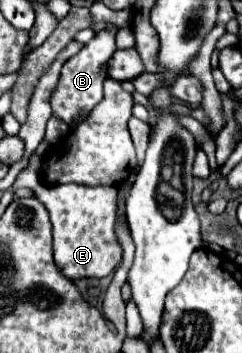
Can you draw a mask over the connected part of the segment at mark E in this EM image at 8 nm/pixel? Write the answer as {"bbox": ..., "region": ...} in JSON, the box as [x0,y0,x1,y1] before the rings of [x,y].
{"bbox":[33,184,121,280],"region":[[[59,184],[43,186],[33,190],[35,198],[47,206],[53,224],[53,252],[55,264],[61,274],[69,280],[79,278],[103,278],[111,274],[121,262],[121,244],[115,232],[116,186],[81,186],[81,184]]]}

